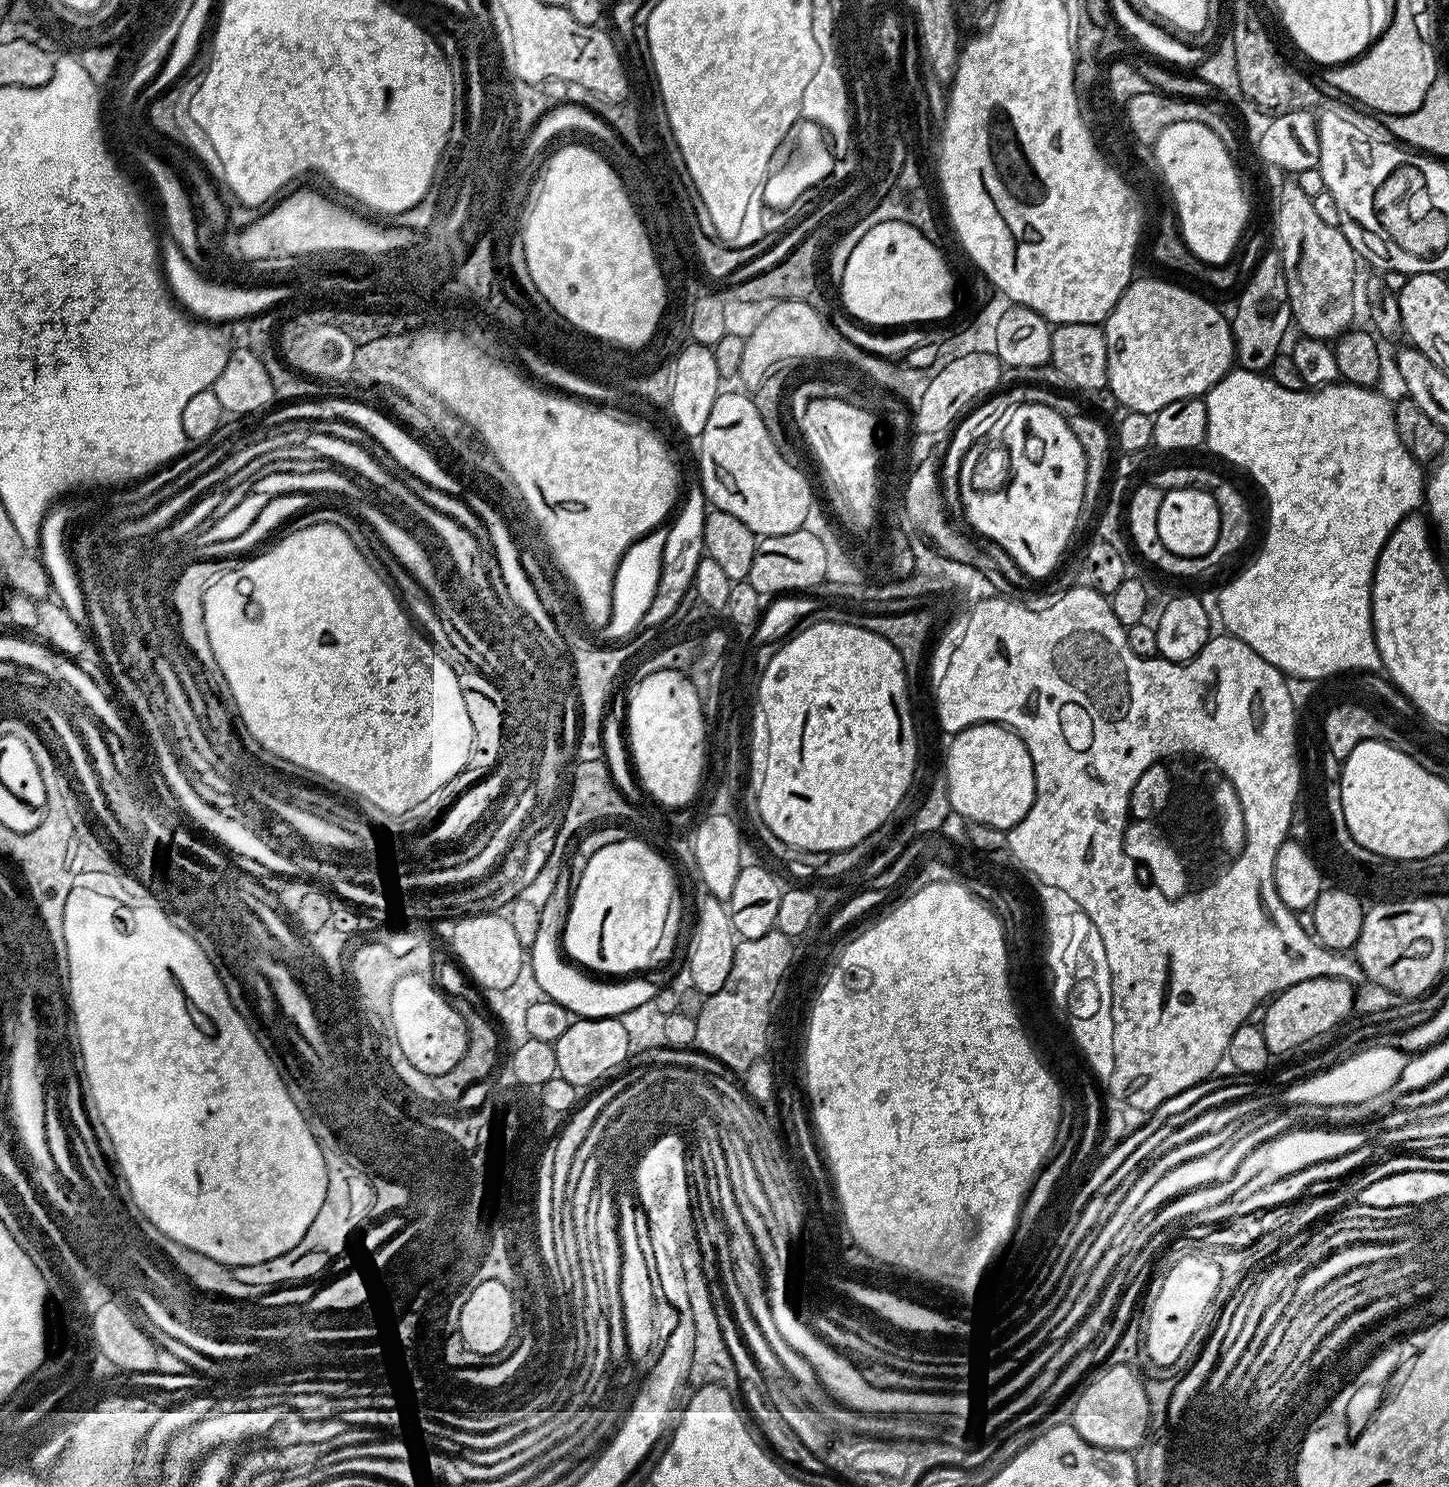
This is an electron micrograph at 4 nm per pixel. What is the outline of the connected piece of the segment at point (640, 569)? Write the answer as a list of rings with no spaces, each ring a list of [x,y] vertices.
[[[661,526],[653,529],[642,539],[636,540],[620,559],[618,570],[615,572],[614,590],[611,600],[611,618],[602,630],[603,636],[617,641],[627,639],[628,634],[640,628],[642,616],[653,601],[660,580],[661,562],[664,558],[668,528]]]

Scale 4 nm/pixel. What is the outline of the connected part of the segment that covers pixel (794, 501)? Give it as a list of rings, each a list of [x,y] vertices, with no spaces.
[[[721,391],[710,409],[710,418],[706,418],[706,430],[698,437],[698,482],[704,488],[707,503],[734,514],[760,538],[801,531],[814,502],[812,488],[795,468],[797,465],[782,458],[774,446],[751,395],[740,392]]]

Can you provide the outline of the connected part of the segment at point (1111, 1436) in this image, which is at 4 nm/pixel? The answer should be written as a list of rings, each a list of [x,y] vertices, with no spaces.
[[[1116,1364],[1096,1376],[1084,1388],[1080,1397],[1075,1397],[1074,1414],[1070,1421],[1086,1442],[1115,1452],[1131,1453],[1145,1442],[1150,1429],[1149,1406],[1145,1381],[1132,1368]]]

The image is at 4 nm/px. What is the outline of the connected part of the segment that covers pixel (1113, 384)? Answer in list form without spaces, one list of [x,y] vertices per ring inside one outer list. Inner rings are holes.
[[[1133,279],[1127,290],[1118,298],[1118,302],[1112,307],[1112,313],[1102,324],[1106,334],[1106,354],[1108,355],[1108,386],[1107,391],[1129,412],[1146,412],[1155,414],[1162,410],[1162,406],[1170,406],[1170,402],[1178,402],[1182,398],[1203,397],[1223,376],[1231,372],[1236,360],[1235,338],[1232,335],[1232,325],[1229,317],[1223,316],[1208,300],[1203,300],[1196,292],[1188,288],[1179,288],[1168,280],[1140,280]]]

